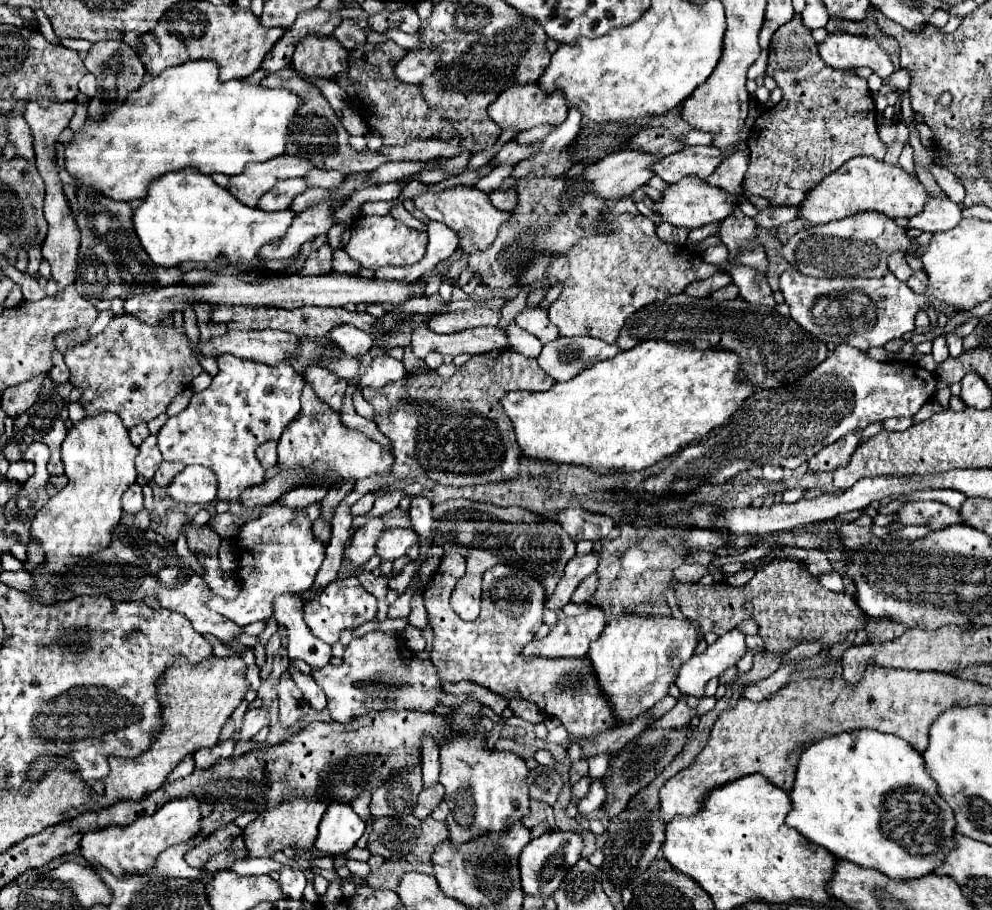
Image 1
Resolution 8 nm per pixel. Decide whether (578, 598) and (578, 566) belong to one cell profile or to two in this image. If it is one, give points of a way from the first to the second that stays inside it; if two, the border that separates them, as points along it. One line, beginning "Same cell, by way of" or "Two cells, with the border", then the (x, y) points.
Two cells, with the border (571, 600), (580, 582), (584, 578), (596, 573)

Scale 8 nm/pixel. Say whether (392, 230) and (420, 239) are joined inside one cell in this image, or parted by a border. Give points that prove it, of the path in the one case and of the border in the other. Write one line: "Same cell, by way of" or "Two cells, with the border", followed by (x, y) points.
Same cell, by way of (407, 238)

